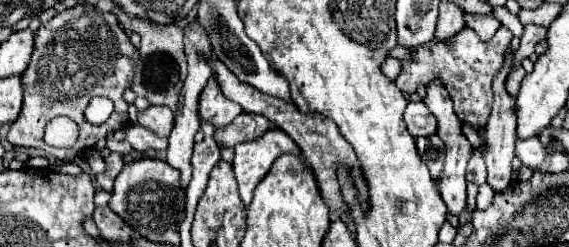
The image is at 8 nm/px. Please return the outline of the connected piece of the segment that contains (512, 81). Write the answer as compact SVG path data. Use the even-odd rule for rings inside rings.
M520 65L519 67L513 69L507 78L506 89L514 99L518 95L521 81L523 80L525 75L526 75L526 71Z

